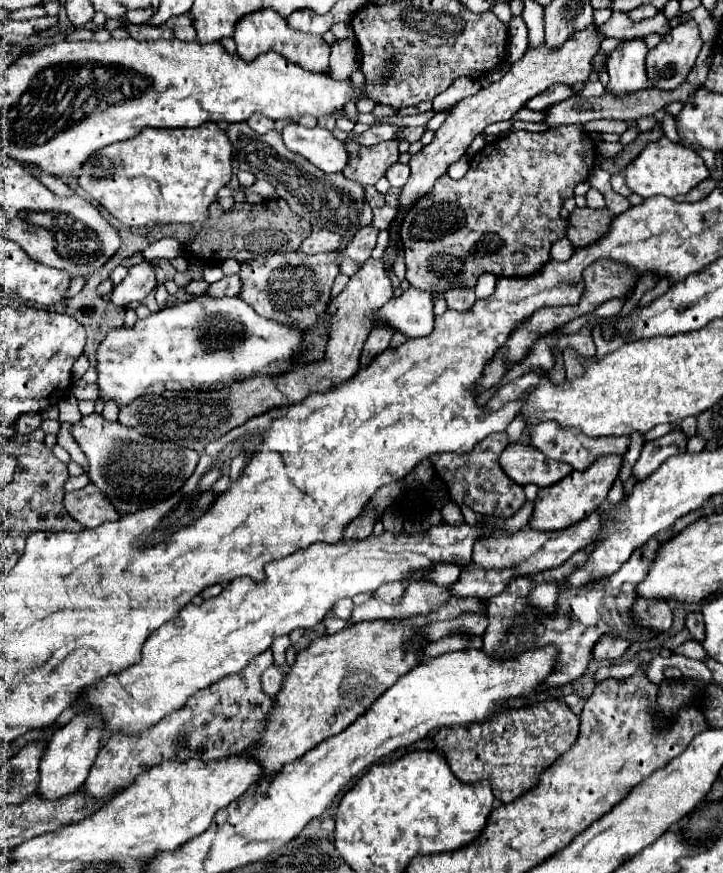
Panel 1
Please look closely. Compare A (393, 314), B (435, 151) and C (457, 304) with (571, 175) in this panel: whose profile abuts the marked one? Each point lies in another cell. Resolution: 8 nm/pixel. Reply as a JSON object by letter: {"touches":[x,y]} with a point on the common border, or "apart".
{"A":{"touches":[423,290]},"B":{"touches":[425,195]},"C":{"touches":[457,286]}}

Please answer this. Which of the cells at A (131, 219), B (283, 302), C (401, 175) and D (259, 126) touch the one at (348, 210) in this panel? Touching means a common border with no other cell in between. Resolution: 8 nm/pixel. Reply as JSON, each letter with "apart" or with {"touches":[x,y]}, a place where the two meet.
{"A":{"touches":[231,146]},"B":{"touches":[358,230]},"C":"apart","D":{"touches":[258,132]}}

